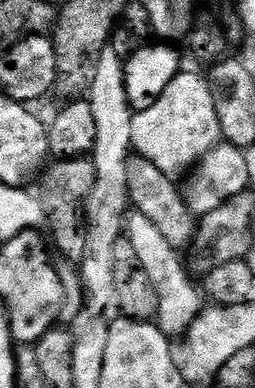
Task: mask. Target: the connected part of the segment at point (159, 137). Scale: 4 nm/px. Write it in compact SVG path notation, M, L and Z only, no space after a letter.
M181 71L162 92L159 100L138 110L133 119L131 143L134 152L172 175L194 170L203 156L220 141L217 107L210 82L195 73Z

